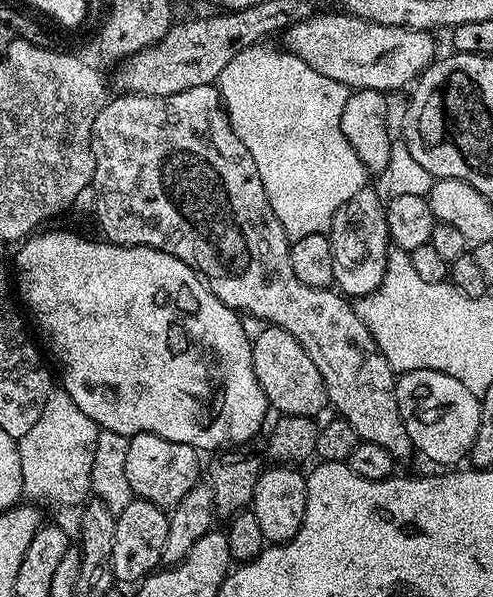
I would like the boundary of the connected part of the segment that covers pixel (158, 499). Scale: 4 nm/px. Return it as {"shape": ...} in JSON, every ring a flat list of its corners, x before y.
{"shape":[[147,432,129,437,127,444,125,473,137,499,147,500,157,508,169,510,176,507,180,498,184,498,184,494,188,494,188,490,192,490,194,485,199,483,199,453,192,446,184,446,180,442,168,442,168,438,160,438,156,434]]}

